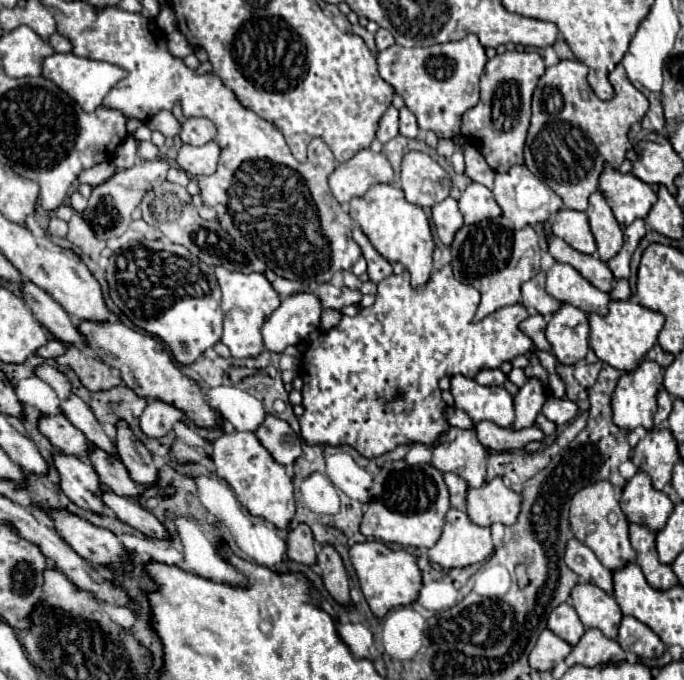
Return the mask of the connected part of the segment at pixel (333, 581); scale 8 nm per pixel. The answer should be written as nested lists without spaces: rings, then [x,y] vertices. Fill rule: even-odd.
[[[322,546],[322,552],[318,554],[318,566],[322,568],[322,580],[330,596],[340,606],[350,606],[348,574],[346,574],[340,554],[332,546]]]

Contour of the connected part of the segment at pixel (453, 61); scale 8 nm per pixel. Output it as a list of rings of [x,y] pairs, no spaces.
[[[470,34],[458,42],[446,42],[446,44],[434,44],[434,46],[426,46],[426,48],[404,48],[404,46],[390,46],[382,52],[376,54],[378,60],[378,72],[380,76],[404,98],[406,106],[414,112],[414,116],[418,118],[418,126],[420,130],[430,130],[434,132],[438,138],[454,138],[460,134],[460,118],[466,110],[474,108],[480,100],[480,74],[484,70],[486,64],[486,50],[484,46],[478,42],[478,36]]]

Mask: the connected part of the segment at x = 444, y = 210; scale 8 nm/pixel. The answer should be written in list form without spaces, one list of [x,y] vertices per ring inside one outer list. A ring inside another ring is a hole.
[[[450,196],[432,206],[432,220],[440,240],[446,246],[450,246],[450,240],[454,240],[454,232],[458,232],[458,228],[462,228],[464,224],[462,214],[458,210],[458,202]]]

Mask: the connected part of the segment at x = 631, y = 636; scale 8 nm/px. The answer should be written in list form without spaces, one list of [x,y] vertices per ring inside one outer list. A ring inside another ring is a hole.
[[[624,616],[616,642],[626,650],[634,652],[638,658],[660,658],[666,652],[662,640],[642,622],[632,616]]]

